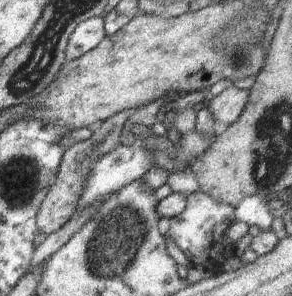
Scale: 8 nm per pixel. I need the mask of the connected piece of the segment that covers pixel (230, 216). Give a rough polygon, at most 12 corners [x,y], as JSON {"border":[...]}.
{"border":[[198,190],[165,239],[190,259],[233,256],[235,208]]}

